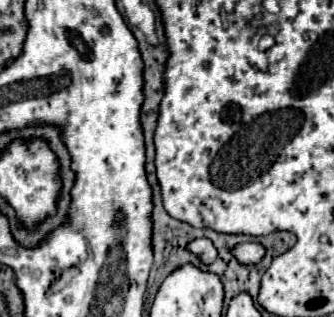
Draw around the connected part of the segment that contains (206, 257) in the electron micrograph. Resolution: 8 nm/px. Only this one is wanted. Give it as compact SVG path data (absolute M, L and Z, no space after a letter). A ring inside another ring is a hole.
M197 239L195 243L189 243L187 249L193 251L193 253L197 253L203 263L211 263L217 257L217 249L213 247L213 243L209 239Z

